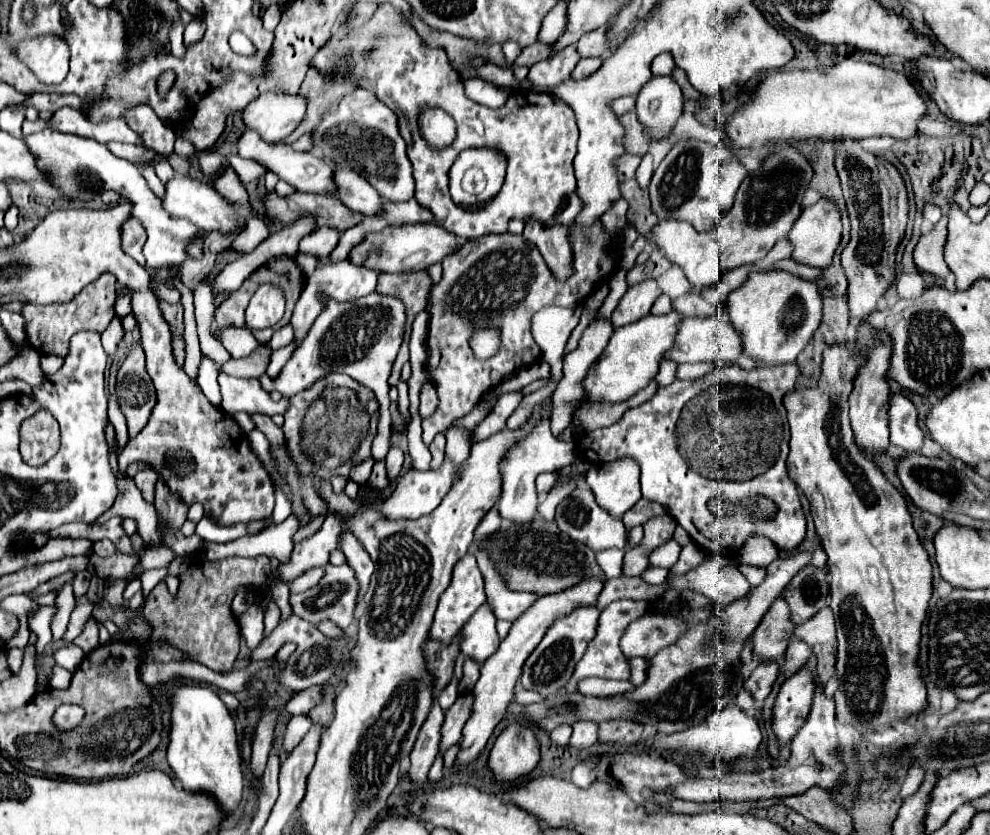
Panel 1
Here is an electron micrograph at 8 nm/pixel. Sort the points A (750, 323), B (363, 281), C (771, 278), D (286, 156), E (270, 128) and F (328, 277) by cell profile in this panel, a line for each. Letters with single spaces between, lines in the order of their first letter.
A C
B F
D
E

